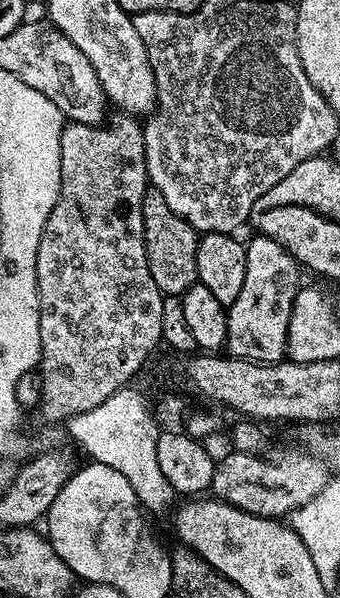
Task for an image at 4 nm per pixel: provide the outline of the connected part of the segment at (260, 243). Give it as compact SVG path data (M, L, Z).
M254 236L246 242L246 275L240 287L240 296L226 311L226 344L229 357L247 358L253 362L281 362L286 358L286 336L288 320L292 314L294 297L300 289L298 282L300 267L285 248L276 244L276 240Z

